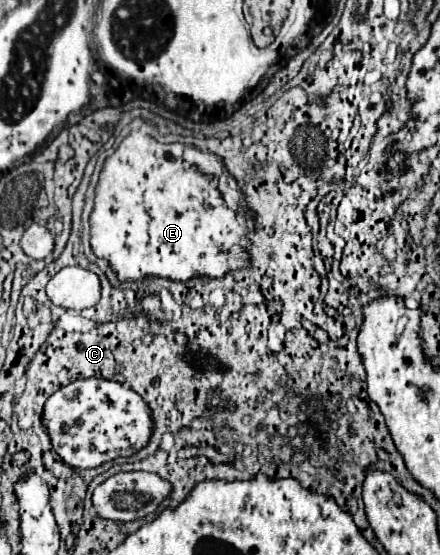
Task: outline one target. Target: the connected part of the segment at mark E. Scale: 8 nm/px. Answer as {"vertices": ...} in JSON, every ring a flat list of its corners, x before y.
{"vertices":[[134,130,104,164,96,186,96,204,90,216,90,244,96,256,110,262,120,280,140,280,152,274,186,282,194,276,220,278,228,270,248,266,246,248,250,244,248,234,252,230,252,220,226,206,216,190,216,178,202,176,194,166,184,164,182,148,184,144,160,144,148,134]]}

